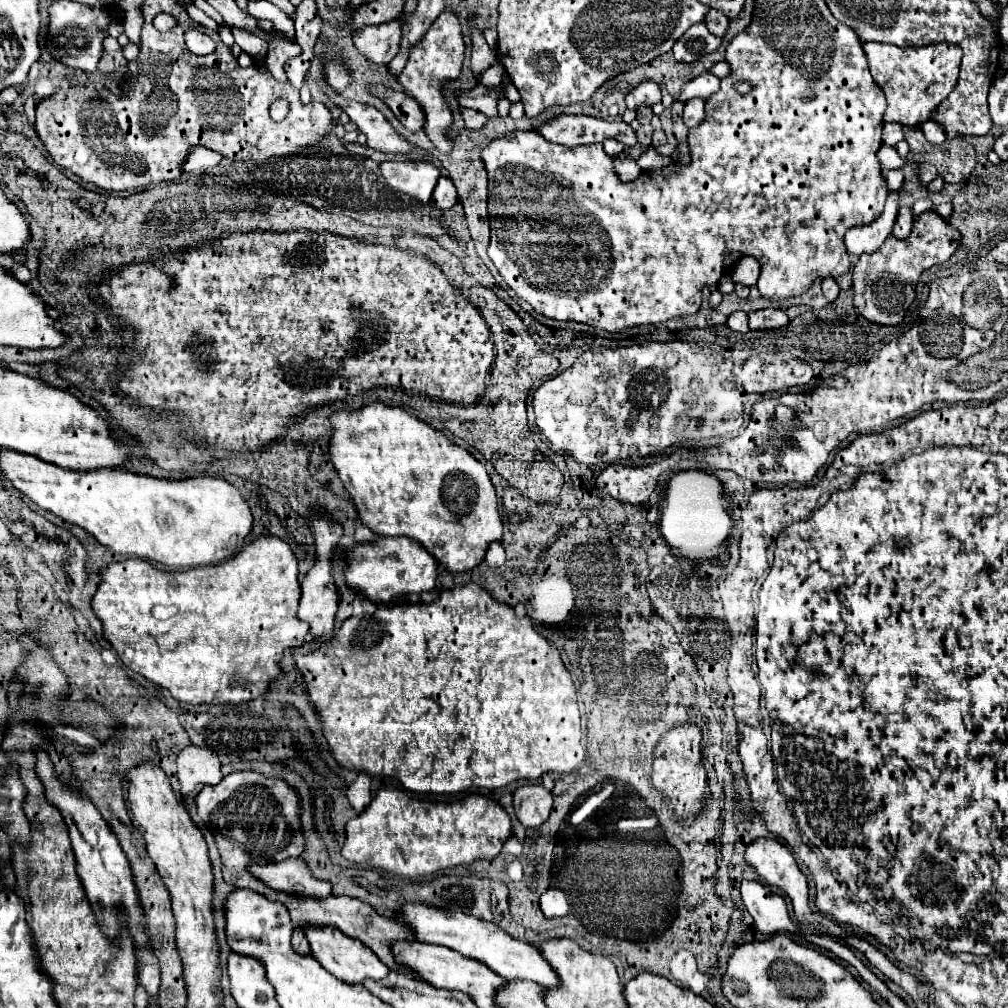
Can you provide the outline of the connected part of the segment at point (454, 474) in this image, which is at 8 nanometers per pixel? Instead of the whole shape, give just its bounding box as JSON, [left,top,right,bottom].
[329,401,503,573]

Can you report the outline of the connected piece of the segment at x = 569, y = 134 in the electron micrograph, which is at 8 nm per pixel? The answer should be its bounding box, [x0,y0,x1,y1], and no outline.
[535,115,637,147]

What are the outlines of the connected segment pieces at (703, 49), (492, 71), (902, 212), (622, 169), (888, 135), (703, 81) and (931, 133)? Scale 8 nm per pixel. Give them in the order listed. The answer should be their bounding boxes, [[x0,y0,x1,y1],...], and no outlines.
[[673,23,721,61],[477,65,503,89],[893,205,913,237],[615,159,641,181],[883,123,903,147],[678,73,719,101],[919,121,947,143]]

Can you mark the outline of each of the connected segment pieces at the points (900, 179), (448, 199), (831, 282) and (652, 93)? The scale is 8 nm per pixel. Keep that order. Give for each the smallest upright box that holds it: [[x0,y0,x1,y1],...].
[[884,169,904,190],[431,177,457,209],[821,277,839,301],[625,79,661,109]]

